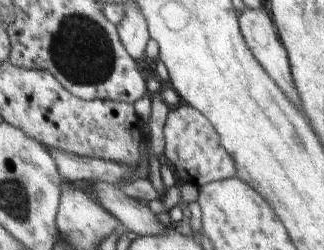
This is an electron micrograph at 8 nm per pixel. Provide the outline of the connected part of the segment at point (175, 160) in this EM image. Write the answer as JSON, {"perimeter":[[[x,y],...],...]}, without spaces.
{"perimeter":[[[185,102],[171,107],[165,123],[164,135],[166,138],[165,156],[175,177],[179,180],[201,187],[211,181],[235,177],[231,157],[220,145],[218,134],[198,108]]]}

